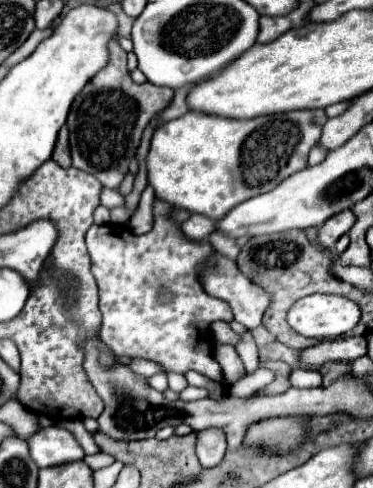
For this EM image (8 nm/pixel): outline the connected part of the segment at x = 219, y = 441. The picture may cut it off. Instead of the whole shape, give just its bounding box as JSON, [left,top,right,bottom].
[196,429,226,469]

